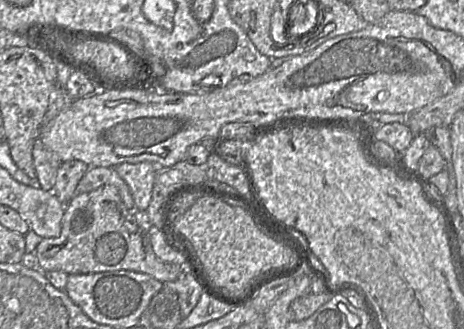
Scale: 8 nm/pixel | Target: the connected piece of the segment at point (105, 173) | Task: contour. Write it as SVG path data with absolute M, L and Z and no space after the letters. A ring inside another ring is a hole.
M90 167L76 186L75 195L93 191L104 185L115 186L125 206L129 210L135 210L135 203L128 185L114 168Z

